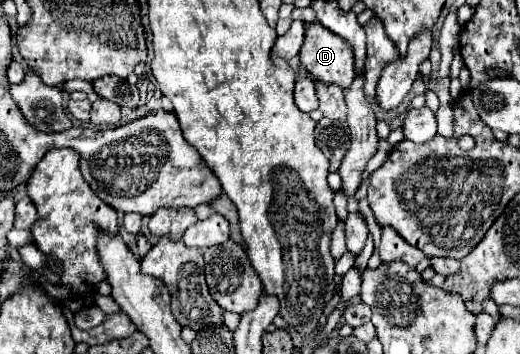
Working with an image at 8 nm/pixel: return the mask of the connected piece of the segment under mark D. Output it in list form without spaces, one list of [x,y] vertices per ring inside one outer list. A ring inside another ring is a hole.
[[[320,23],[306,27],[304,45],[300,49],[302,67],[322,83],[334,83],[340,89],[348,89],[354,81],[354,55],[346,49],[346,43],[332,31],[326,31]]]

